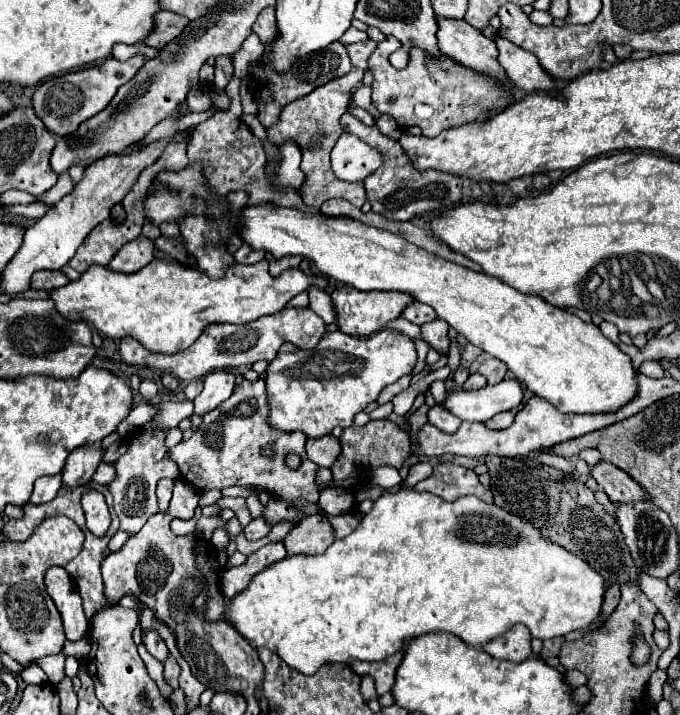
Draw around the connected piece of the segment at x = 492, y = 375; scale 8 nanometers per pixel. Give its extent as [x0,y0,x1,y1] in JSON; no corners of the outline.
[479,358,507,384]

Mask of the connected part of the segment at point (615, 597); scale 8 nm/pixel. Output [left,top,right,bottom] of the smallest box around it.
[601,584,620,618]

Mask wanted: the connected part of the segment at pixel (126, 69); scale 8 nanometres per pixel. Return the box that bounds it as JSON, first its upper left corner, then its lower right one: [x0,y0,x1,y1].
[33,54,147,136]

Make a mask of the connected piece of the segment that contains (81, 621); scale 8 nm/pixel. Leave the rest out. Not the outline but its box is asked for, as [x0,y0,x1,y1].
[45,566,89,640]

